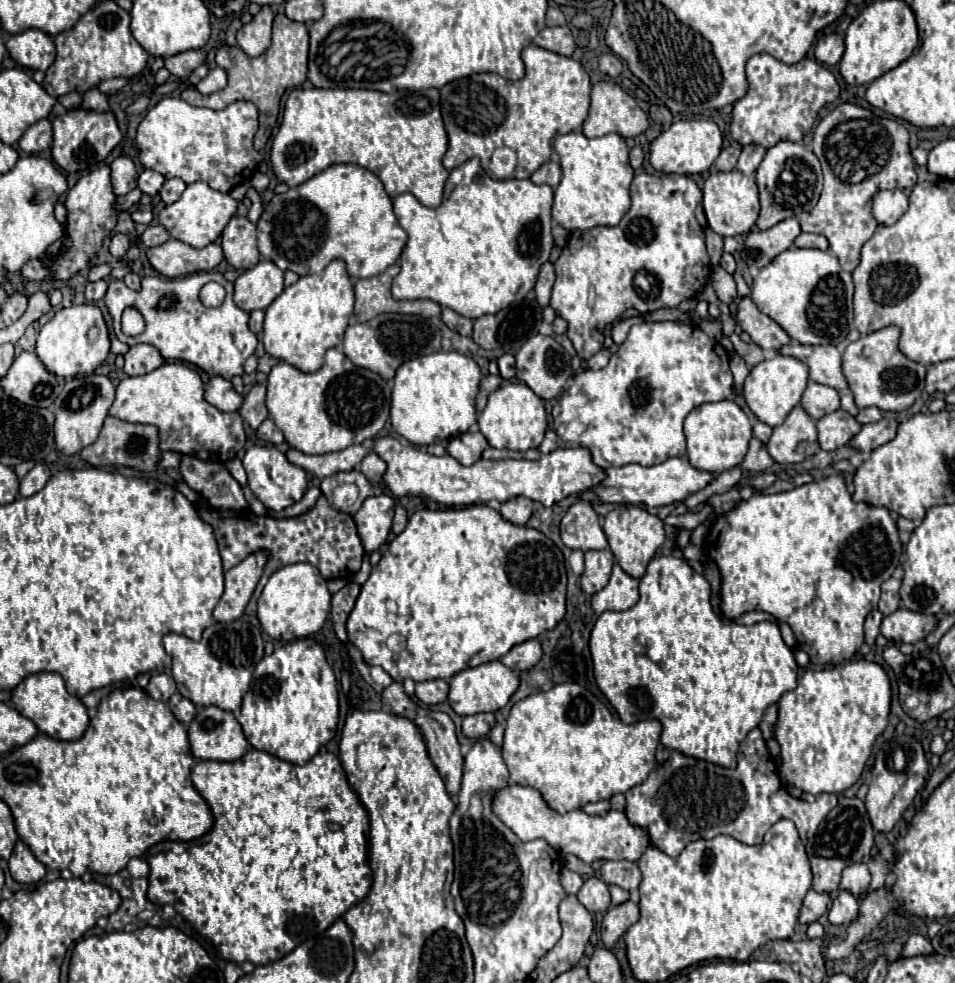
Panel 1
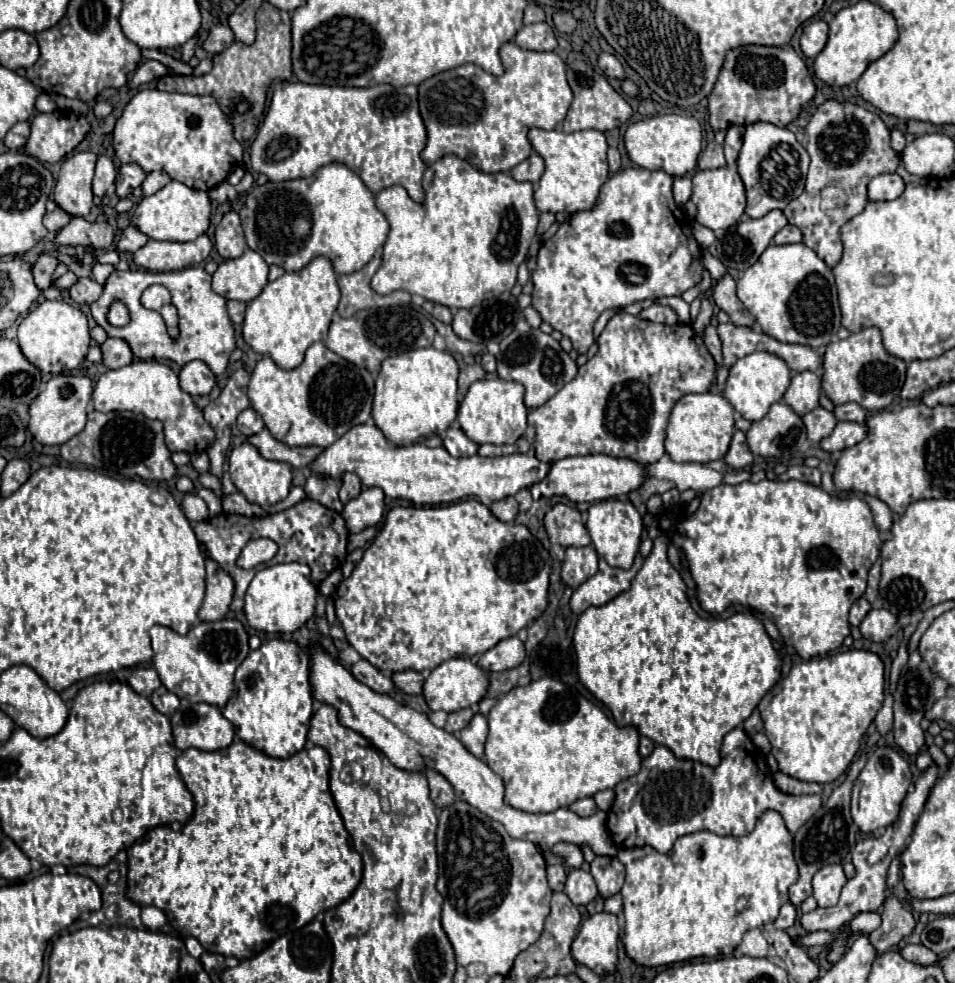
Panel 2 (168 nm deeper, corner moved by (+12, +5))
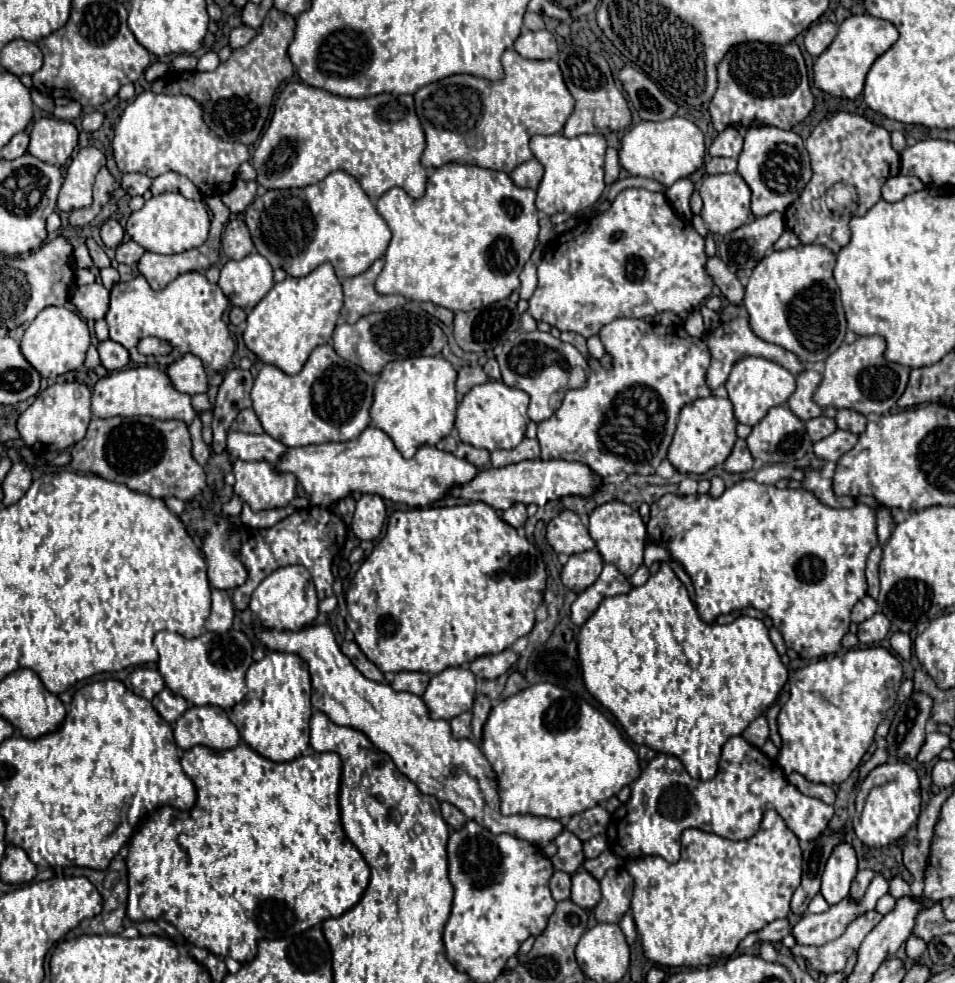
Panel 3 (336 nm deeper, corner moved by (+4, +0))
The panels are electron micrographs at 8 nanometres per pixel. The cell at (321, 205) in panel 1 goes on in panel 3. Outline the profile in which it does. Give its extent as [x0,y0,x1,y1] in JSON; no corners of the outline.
[244,170,392,278]

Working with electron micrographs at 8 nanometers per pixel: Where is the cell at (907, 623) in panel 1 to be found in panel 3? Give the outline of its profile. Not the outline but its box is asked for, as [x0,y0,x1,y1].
[858,612,890,644]

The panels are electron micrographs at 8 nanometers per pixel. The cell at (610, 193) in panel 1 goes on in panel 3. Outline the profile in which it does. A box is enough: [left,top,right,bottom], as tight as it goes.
[530,134,606,216]

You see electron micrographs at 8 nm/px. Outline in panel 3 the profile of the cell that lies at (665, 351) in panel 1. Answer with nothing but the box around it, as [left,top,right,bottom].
[538,318,712,478]

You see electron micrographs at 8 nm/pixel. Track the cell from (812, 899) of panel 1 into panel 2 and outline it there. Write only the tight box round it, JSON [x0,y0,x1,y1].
[774,901,798,929]

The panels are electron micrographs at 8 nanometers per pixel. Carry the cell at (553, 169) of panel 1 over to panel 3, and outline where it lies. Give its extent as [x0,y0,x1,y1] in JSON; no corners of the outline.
[510,158,544,190]

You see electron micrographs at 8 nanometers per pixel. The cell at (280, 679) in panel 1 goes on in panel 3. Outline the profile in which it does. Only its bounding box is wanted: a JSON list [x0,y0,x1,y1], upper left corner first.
[230,652,312,762]

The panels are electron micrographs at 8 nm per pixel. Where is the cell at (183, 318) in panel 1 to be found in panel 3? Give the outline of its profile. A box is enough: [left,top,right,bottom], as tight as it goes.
[106,272,236,372]

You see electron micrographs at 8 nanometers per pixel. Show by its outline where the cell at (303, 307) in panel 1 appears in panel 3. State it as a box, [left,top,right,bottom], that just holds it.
[244,262,342,374]

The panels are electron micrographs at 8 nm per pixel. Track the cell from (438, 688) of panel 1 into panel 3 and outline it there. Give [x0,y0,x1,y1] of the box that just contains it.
[390,672,430,696]

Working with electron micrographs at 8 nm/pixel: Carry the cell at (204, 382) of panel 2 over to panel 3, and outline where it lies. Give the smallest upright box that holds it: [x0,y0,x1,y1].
[166,354,208,394]

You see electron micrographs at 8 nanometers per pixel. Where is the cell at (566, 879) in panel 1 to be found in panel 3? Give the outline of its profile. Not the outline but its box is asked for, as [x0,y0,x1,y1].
[550,870,570,900]

